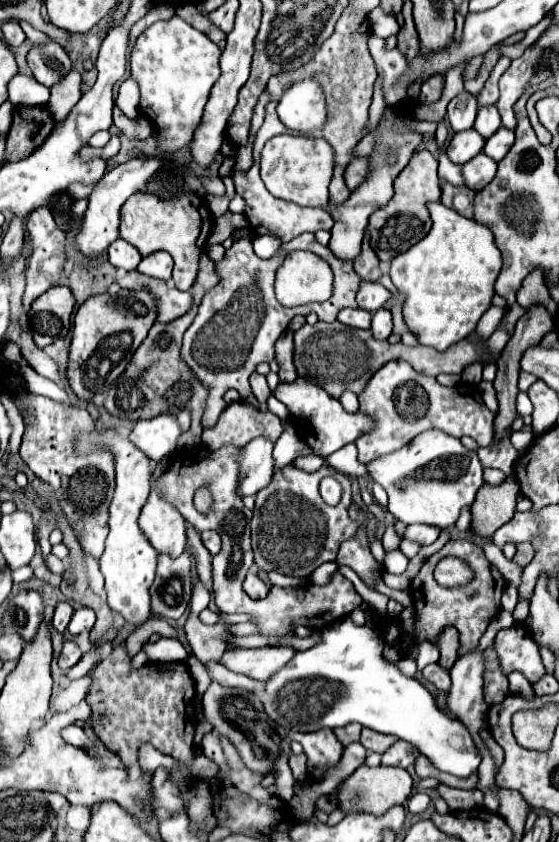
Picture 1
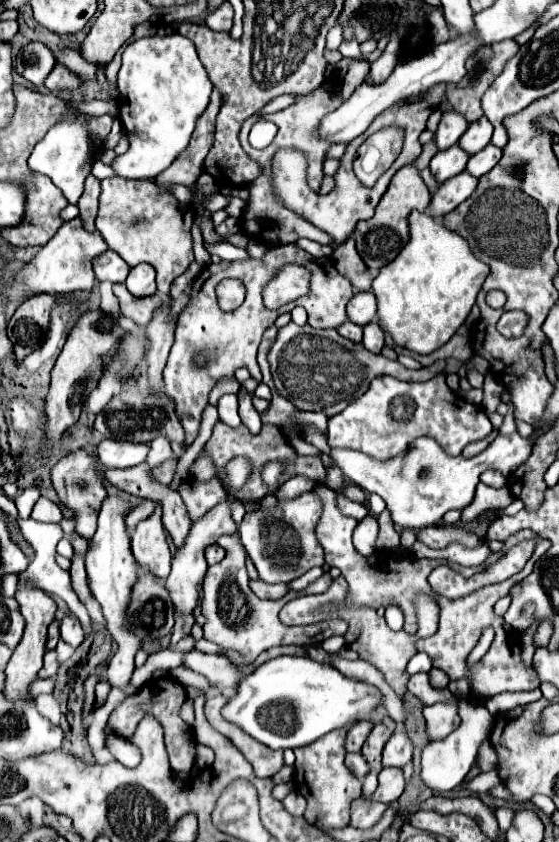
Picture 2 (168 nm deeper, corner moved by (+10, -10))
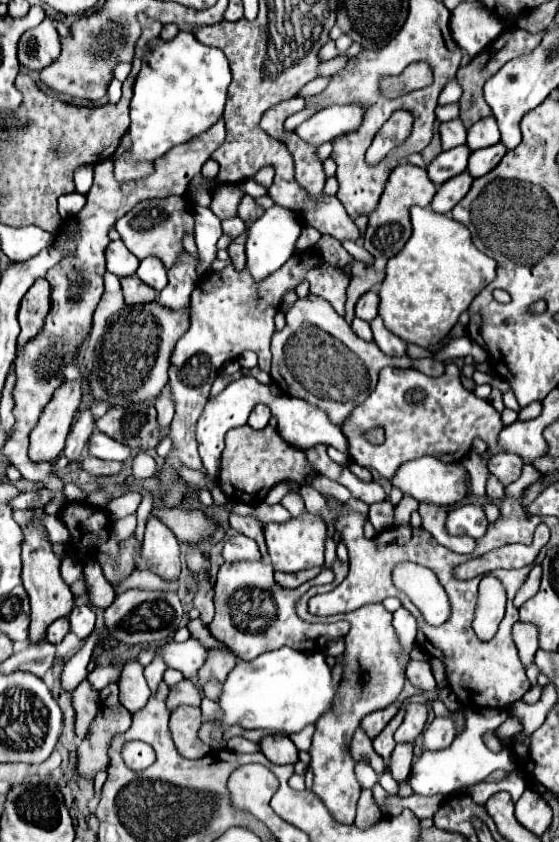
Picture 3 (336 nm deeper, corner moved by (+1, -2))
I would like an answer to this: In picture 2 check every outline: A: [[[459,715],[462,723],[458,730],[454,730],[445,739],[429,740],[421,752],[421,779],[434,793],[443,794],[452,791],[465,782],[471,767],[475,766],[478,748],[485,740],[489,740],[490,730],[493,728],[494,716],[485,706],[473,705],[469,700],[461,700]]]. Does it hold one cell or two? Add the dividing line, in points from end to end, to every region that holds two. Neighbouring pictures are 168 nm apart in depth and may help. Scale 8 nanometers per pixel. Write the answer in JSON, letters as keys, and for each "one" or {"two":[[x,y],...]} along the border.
{"A":"one"}

